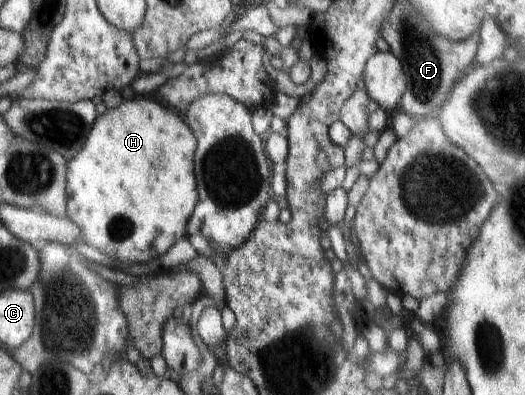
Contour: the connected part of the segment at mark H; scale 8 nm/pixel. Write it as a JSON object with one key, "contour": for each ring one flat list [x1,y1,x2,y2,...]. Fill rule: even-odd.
{"contour":[[125,99,118,107,104,111,102,115,97,115,94,125,80,148,80,151,67,161,67,213,72,223,78,225,82,230,84,243,102,253,112,255,123,263,146,263,160,255,164,255,174,243,180,241,187,233,187,223,192,215,194,206,198,203,198,192,196,189,196,178,194,175,194,156,196,151,196,137,188,129,182,115,165,106,165,103,152,101,152,99],[154,159,160,161,158,167,154,167]]}

